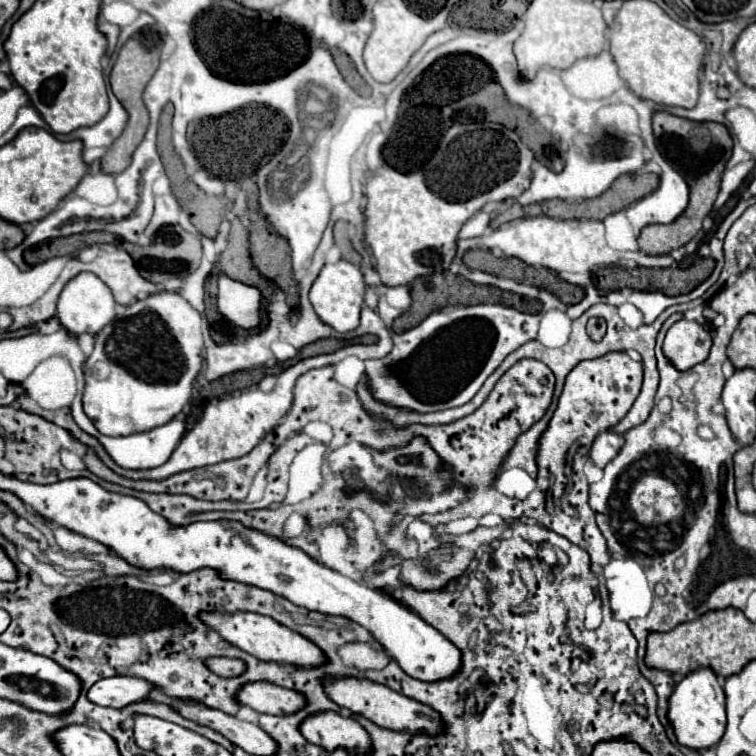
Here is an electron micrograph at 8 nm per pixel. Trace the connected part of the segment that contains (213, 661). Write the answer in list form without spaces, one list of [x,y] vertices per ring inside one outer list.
[[[208,657],[204,665],[220,677],[238,677],[244,671],[244,663],[230,657]]]

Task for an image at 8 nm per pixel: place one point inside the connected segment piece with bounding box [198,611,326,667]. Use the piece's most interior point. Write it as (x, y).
(259, 635)

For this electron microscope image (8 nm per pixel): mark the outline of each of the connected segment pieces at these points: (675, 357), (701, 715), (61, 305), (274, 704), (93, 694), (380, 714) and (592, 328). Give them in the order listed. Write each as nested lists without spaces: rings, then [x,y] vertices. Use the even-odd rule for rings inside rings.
[[[680,319],[674,323],[664,339],[662,351],[678,367],[678,371],[688,371],[690,367],[702,363],[712,347],[712,333],[698,325],[696,321]]]
[[[702,667],[702,669],[696,669],[696,671],[690,671],[688,675],[684,675],[684,679],[680,683],[676,683],[670,699],[668,699],[668,719],[674,727],[674,735],[678,739],[680,745],[684,747],[690,747],[690,749],[706,749],[706,747],[712,747],[716,745],[722,735],[724,735],[724,729],[726,729],[726,707],[724,707],[724,689],[722,685],[718,683],[718,677],[712,669],[708,667]]]
[[[94,273],[76,275],[66,283],[66,287],[60,293],[56,317],[72,337],[78,337],[82,333],[96,335],[98,331],[102,331],[102,327],[106,327],[106,323],[114,321],[114,315],[116,315],[116,301],[112,297],[112,291]]]
[[[268,681],[244,683],[240,687],[240,691],[234,695],[234,699],[240,705],[246,705],[258,713],[270,713],[270,715],[294,713],[306,705],[304,695],[278,687],[278,685],[272,685]]]
[[[114,675],[100,679],[88,689],[88,699],[102,707],[126,707],[130,703],[142,701],[150,695],[152,685],[140,677],[128,677],[128,675]]]
[[[326,677],[322,681],[322,687],[324,687],[326,695],[336,705],[348,709],[350,713],[360,713],[380,727],[394,729],[394,731],[406,729],[410,733],[426,731],[428,735],[442,733],[442,721],[434,709],[430,709],[428,705],[422,705],[422,703],[418,703],[406,695],[400,695],[382,683],[374,683],[374,681],[358,679],[358,677]]]
[[[592,317],[592,319],[588,319],[586,331],[588,331],[592,341],[600,341],[604,337],[604,333],[606,333],[606,321],[600,319],[600,317]]]

